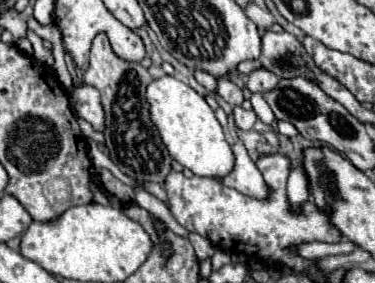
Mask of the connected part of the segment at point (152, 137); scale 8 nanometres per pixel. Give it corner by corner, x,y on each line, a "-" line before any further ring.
105,34
93,40
89,70
83,74
83,82
95,86
101,92
101,104
105,110
105,148
113,164
127,176
149,182
163,182
171,172
171,156
159,136
157,126
153,126
149,114
149,102
145,90
151,82
147,68
135,62
121,60
109,46

